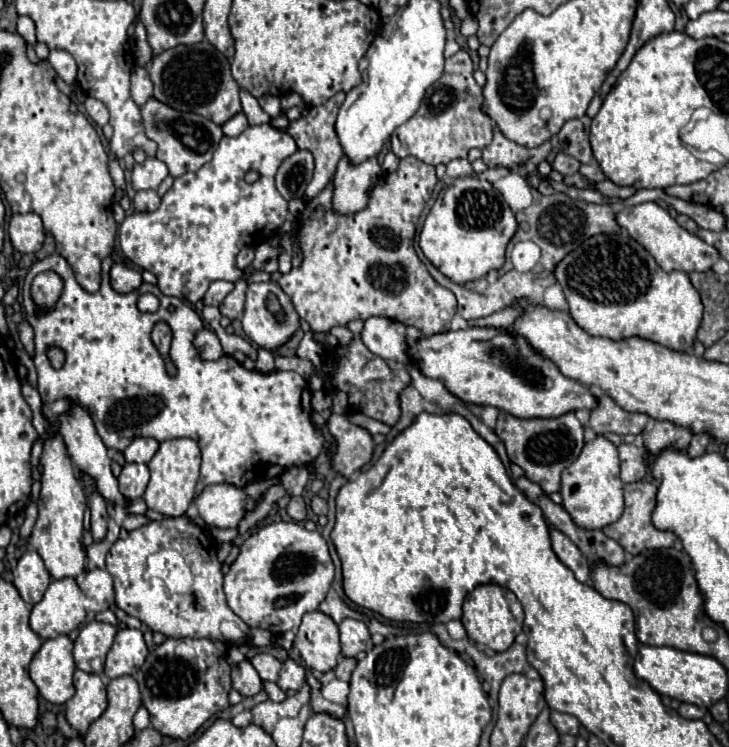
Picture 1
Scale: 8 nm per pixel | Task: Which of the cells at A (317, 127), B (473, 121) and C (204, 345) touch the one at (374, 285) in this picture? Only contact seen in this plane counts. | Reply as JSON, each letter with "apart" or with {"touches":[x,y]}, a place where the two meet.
{"A":{"touches":[320,191]},"B":{"touches":[418,159]},"C":"apart"}

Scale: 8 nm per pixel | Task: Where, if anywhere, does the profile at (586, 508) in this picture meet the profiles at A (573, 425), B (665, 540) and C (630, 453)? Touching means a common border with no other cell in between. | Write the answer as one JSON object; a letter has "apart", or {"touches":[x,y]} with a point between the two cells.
{"A":{"touches":[568,465]},"B":{"touches":[613,522]},"C":{"touches":[619,465]}}

